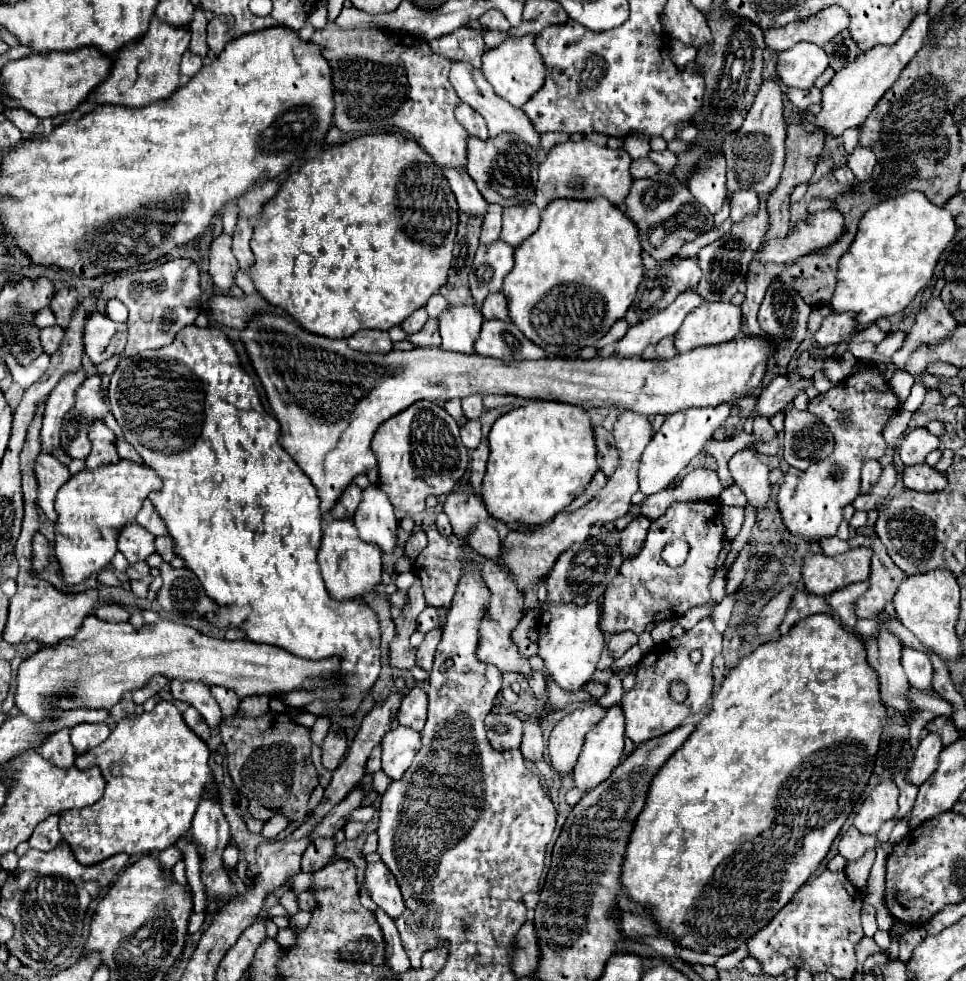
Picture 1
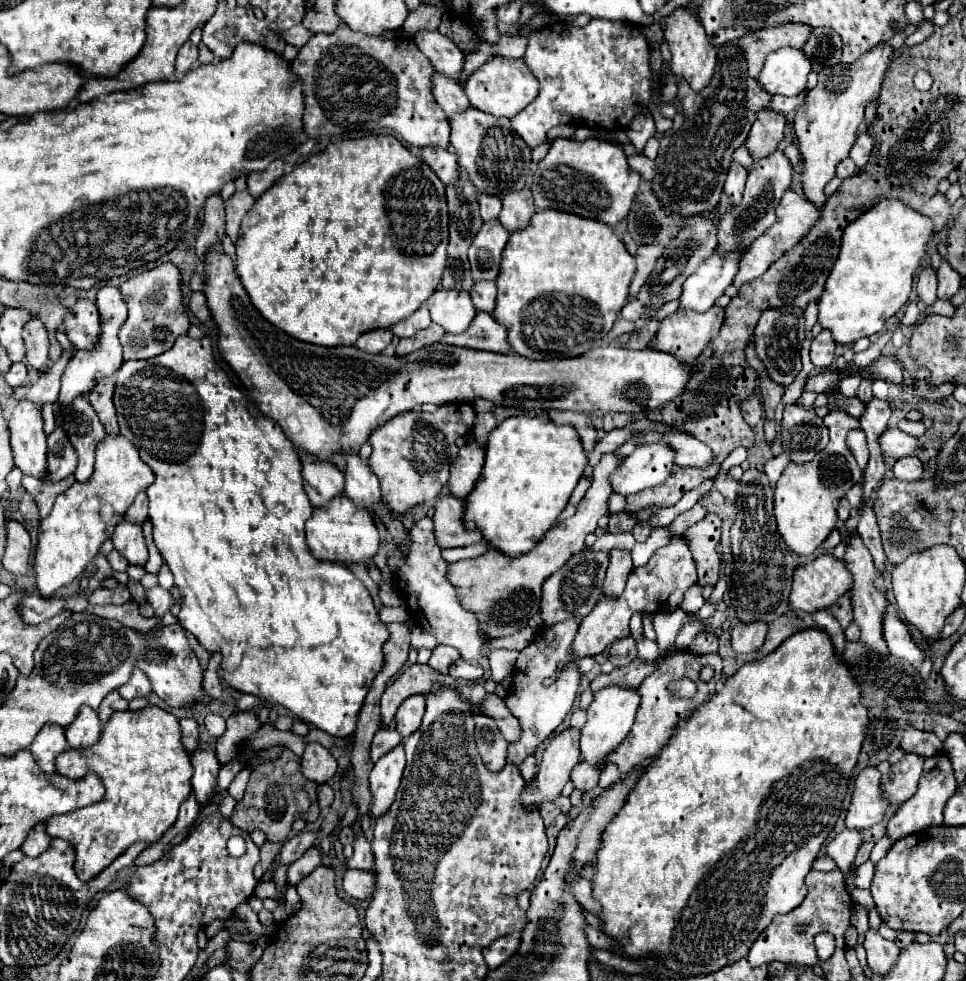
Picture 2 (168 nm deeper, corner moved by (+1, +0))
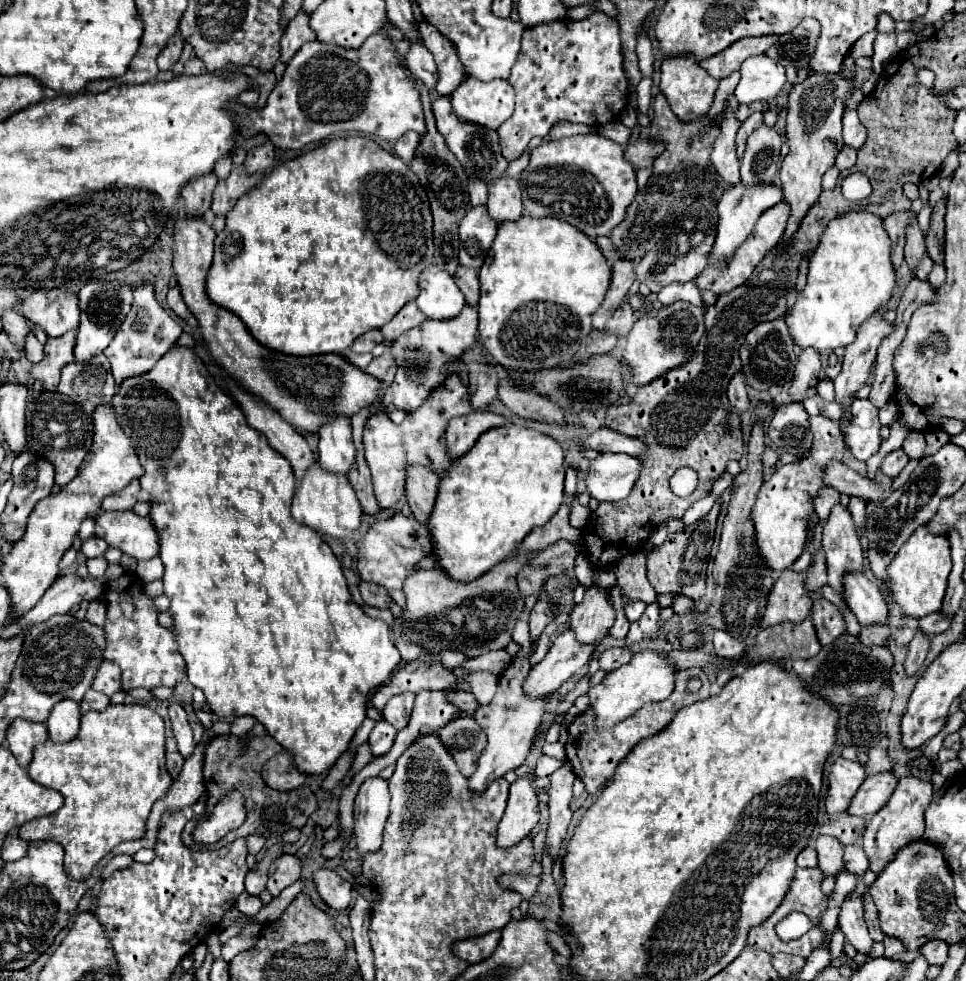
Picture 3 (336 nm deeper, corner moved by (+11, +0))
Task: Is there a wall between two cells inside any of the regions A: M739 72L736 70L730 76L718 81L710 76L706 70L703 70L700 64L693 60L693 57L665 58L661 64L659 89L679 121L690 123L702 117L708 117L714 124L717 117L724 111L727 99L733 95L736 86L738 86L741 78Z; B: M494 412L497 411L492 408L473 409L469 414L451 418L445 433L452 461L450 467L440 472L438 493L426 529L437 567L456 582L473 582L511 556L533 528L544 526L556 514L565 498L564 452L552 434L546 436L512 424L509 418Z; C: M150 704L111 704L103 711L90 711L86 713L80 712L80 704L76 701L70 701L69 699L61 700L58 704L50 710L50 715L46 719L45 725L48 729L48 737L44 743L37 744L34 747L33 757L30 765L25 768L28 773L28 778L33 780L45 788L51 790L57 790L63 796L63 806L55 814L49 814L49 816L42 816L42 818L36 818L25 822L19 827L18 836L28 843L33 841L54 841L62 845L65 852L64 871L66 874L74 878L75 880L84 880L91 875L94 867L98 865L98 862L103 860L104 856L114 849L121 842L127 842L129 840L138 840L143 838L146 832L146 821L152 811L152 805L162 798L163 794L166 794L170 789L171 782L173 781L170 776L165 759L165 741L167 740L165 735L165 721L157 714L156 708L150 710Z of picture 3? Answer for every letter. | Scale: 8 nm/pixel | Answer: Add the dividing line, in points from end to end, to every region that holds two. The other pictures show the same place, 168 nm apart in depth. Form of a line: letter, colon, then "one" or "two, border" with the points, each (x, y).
A: two, border (718, 81), (713, 95), (713, 103), (706, 114), (707, 116)
B: two, border (508, 422), (485, 431), (464, 453), (452, 460)
C: two, border (83, 713), (79, 719), (79, 729), (74, 737), (64, 742), (55, 742), (48, 739)

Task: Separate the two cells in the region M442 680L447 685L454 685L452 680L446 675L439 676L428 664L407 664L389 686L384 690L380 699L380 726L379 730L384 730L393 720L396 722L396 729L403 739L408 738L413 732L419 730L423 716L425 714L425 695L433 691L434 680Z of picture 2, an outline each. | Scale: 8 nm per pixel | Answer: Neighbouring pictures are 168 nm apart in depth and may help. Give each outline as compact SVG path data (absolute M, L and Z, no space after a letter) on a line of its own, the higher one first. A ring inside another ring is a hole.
M409 663L403 667L381 696L379 730L384 730L391 724L398 708L408 697L426 695L433 691L434 680L438 678L447 685L455 684L455 680L446 675L439 676L428 664Z
M416 694L404 700L398 708L394 721L403 739L419 730L425 714L425 695Z

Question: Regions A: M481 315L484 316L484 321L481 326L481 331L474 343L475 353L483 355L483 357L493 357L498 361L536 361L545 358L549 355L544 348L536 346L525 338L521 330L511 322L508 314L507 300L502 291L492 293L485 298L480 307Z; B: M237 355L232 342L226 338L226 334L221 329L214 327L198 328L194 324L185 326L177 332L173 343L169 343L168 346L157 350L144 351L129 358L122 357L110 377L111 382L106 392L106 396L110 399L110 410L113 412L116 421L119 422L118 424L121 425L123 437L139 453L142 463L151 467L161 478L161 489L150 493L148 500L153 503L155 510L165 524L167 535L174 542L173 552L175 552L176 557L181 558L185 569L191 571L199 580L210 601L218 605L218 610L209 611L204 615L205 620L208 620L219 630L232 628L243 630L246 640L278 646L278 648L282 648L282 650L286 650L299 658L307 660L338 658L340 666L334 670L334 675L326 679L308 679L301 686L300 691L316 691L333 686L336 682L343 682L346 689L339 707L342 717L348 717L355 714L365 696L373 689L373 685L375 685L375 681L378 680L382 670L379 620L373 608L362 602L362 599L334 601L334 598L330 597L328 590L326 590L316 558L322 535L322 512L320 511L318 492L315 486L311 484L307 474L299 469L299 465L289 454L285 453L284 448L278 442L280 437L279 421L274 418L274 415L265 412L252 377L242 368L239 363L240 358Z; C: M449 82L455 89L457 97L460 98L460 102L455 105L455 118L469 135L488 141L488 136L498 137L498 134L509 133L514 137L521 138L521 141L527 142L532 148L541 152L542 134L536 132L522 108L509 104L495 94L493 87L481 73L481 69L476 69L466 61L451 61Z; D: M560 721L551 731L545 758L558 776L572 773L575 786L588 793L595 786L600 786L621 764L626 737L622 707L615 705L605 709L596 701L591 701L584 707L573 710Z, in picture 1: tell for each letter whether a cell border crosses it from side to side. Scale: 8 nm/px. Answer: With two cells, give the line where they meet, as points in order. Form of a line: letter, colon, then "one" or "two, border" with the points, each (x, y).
A: two, border (484, 319), (496, 318), (509, 321)
B: one
C: two, border (460, 101), (470, 105), (483, 118), (490, 135)
D: two, border (606, 709), (602, 718), (584, 736), (582, 747), (572, 772)

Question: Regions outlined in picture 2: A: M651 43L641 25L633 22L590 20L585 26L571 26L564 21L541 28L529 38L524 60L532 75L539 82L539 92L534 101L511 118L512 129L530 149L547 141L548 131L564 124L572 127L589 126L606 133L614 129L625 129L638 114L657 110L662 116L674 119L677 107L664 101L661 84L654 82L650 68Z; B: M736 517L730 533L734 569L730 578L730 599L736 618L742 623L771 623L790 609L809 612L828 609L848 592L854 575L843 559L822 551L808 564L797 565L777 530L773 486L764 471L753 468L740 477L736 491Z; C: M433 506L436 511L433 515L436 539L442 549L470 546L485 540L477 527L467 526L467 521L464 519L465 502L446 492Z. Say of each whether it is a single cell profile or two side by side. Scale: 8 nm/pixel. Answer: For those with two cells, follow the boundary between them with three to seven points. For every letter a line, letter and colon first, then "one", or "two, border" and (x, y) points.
A: one
B: two, border (797, 565), (792, 572), (788, 596), (788, 605), (791, 608)
C: one

